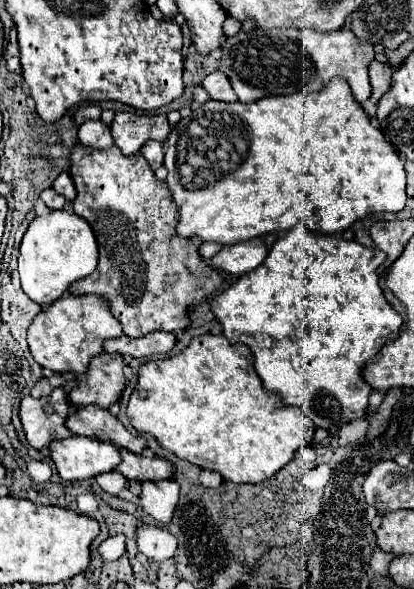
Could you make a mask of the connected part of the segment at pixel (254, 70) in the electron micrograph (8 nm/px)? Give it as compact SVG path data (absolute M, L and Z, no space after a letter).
M254 28L254 30L250 30L248 34L246 34L246 32L238 32L238 34L232 36L232 38L222 38L222 52L224 52L224 56L222 56L222 60L220 60L220 70L230 78L232 88L234 88L234 92L238 94L238 100L244 102L244 104L256 102L256 100L266 98L266 96L284 96L284 94L296 94L296 92L304 92L304 94L320 92L334 76L346 78L346 82L348 82L350 88L352 88L352 94L354 94L356 102L360 102L360 104L362 104L364 100L368 100L370 94L372 94L372 86L370 86L370 80L368 80L368 64L370 64L372 58L374 58L372 44L366 42L366 40L356 38L356 34L354 34L352 30L348 30L348 28L342 28L342 30L338 30L338 32L316 32L316 30L308 30L308 28L306 28L306 30L298 30L298 28L286 28L286 30L278 30L278 28L274 28L274 30L258 30L258 28Z

